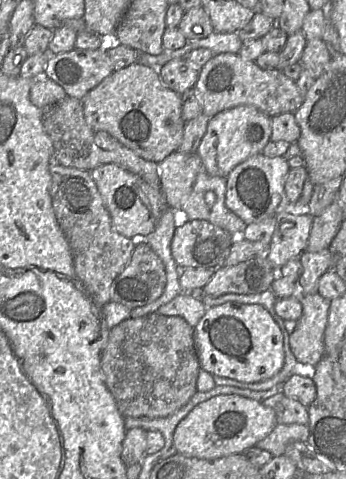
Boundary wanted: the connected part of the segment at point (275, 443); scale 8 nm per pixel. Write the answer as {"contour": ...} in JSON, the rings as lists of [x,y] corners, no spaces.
{"contour":[[[276,424],[274,429],[255,446],[270,452],[273,456],[283,455],[292,442],[306,442],[309,426],[304,424]]]}

